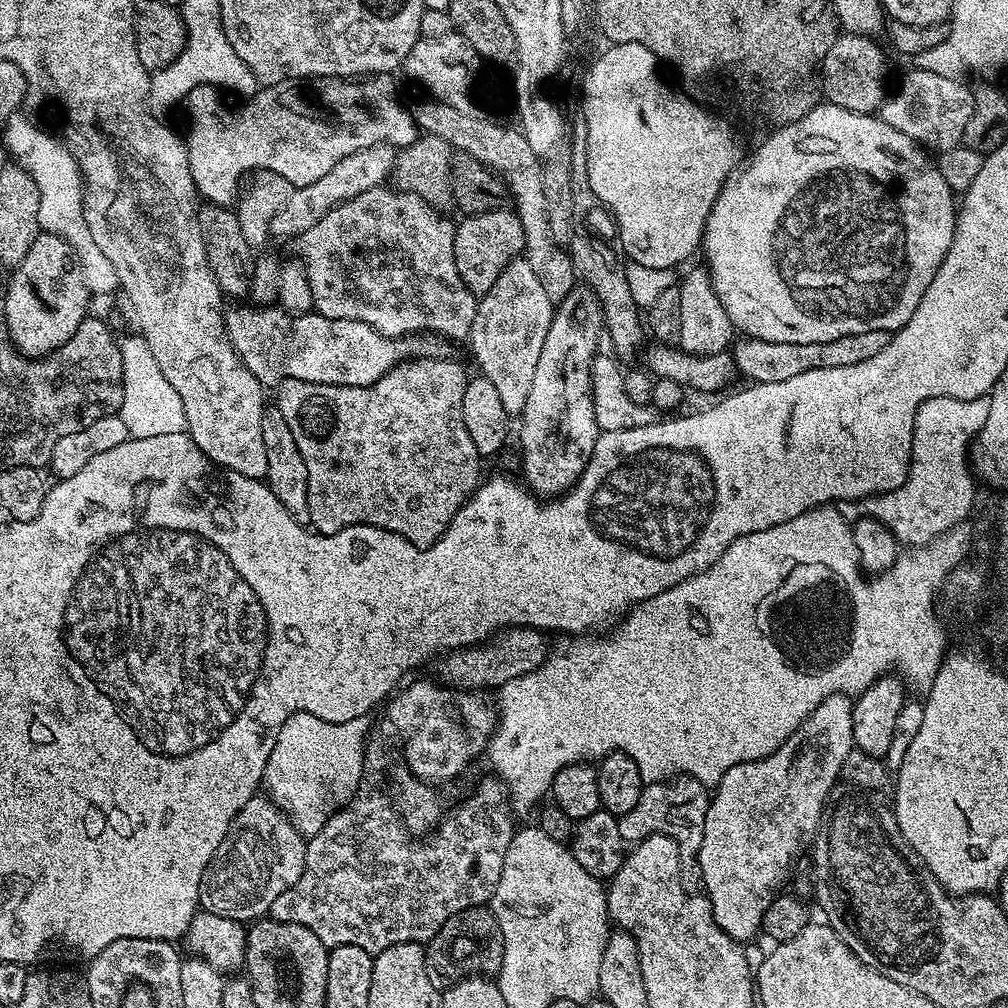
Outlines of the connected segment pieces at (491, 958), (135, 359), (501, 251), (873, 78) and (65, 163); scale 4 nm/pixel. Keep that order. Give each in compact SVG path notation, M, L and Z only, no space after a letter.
M488 906L467 908L454 914L426 944L429 969L436 964L446 964L450 958L450 982L467 980L470 976L495 977L500 971L498 960L504 960L498 956L504 956L504 939L496 915Z
M120 336L118 343L122 354L122 378L124 393L119 416L126 422L126 430L133 440L138 438L154 438L158 434L178 434L187 429L186 410L182 410L182 398L174 386L162 374L150 346L143 336Z
M497 210L495 212L468 214L463 217L464 221L459 221L456 224L456 233L454 234L454 262L458 266L458 274L462 278L462 282L466 282L466 286L478 298L490 290L490 286L498 278L498 274L504 268L506 261L524 252L524 231L520 225L520 220L517 218L515 211L504 211Z
M837 35L822 65L822 92L828 95L827 103L865 114L875 113L884 103L884 52L876 42L870 36Z
M17 114L5 123L8 125L4 128L4 144L12 155L9 157L31 174L40 191L38 218L41 229L61 236L75 250L80 269L84 272L84 285L92 296L112 296L120 288L120 279L114 266L110 266L110 258L106 258L106 254L94 246L94 238L90 238L84 217L84 189L76 159L53 133L52 137L22 117Z

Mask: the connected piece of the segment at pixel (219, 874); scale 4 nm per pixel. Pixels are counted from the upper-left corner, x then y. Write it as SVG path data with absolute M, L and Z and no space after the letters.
M264 794L252 796L232 819L226 838L222 838L202 874L199 907L241 922L267 917L274 898L298 882L304 869L305 847L305 837L273 800Z

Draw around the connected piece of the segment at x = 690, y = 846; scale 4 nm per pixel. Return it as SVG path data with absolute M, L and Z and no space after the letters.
M678 776L670 780L649 783L642 790L642 798L626 814L618 817L618 830L625 842L639 842L648 836L669 836L678 842L681 873L695 873L706 826L709 789L692 776Z

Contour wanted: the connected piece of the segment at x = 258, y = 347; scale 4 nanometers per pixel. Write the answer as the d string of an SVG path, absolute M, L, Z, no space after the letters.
M276 306L247 307L225 311L224 330L240 361L264 386L279 385L281 380L366 386L378 382L395 364L415 353L415 339L384 336L366 322L293 314Z

